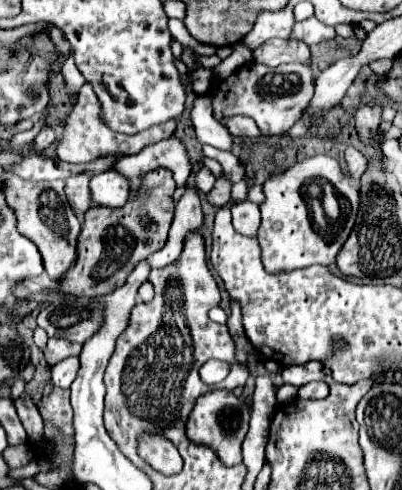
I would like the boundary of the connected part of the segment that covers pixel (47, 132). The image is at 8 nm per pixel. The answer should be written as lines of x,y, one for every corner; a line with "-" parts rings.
45,127
45,129
35,137
35,141
33,141
33,151
37,151
37,153
45,151
53,141
55,141
55,131
53,131
51,127

